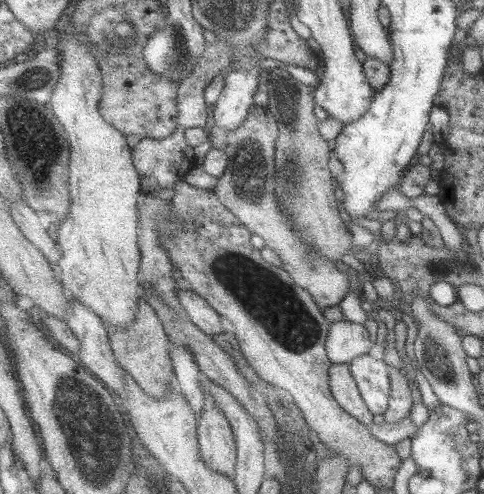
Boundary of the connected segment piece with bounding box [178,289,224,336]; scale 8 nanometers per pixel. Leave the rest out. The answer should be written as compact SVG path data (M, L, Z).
M192 289L179 290L179 300L181 301L181 308L188 317L208 335L219 334L223 331L221 326L221 315L216 308L205 300L205 297L199 296Z

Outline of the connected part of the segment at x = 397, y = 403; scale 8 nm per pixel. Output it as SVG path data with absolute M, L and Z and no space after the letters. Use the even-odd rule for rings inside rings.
M395 369L390 377L392 380L392 399L384 416L385 421L389 424L397 424L411 414L416 398L413 398L413 389L409 386L407 375L402 374L401 370Z

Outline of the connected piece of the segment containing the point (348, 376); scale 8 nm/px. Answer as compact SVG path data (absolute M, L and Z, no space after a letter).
M333 363L330 371L332 393L339 404L357 417L363 424L373 424L373 412L362 397L357 381L350 369L350 363Z

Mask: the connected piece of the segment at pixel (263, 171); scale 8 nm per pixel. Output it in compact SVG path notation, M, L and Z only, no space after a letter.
M255 104L246 121L238 129L227 130L217 125L209 127L213 148L224 150L229 155L225 174L219 178L215 191L221 202L249 227L252 234L264 239L266 247L275 250L284 260L283 268L303 288L306 288L322 310L335 307L351 292L347 271L337 267L324 254L307 245L305 238L294 228L292 218L282 210L276 195L276 144L280 136L280 125L267 106Z

